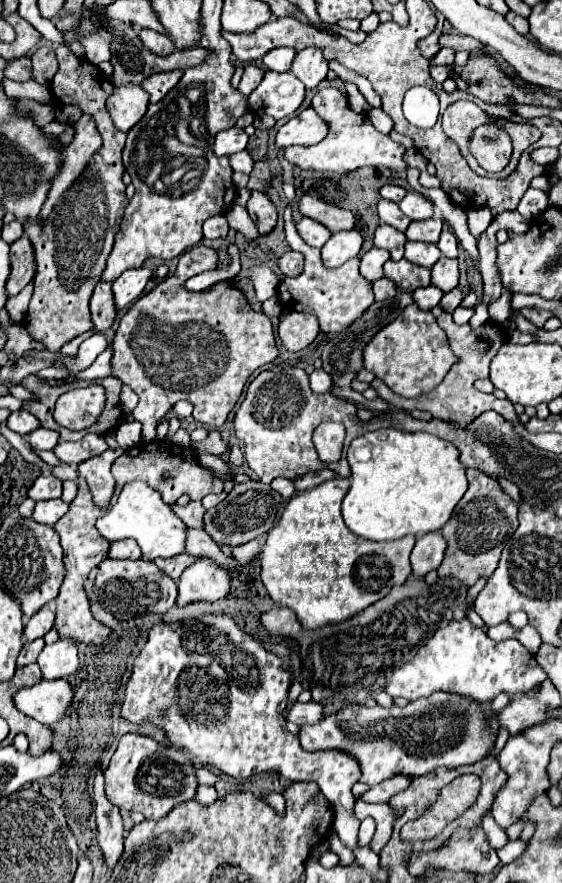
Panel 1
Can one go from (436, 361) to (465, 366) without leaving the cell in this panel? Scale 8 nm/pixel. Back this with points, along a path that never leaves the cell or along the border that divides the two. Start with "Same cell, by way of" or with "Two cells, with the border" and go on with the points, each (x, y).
Two cells, with the border (417, 396), (422, 396), (435, 390), (443, 382), (451, 366), (454, 366), (454, 363), (458, 360), (450, 349), (445, 331), (437, 322)

